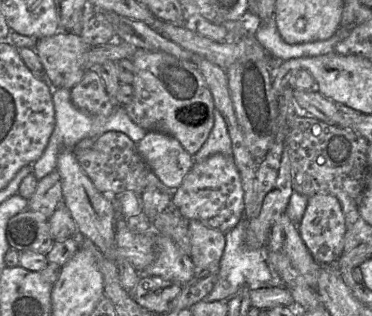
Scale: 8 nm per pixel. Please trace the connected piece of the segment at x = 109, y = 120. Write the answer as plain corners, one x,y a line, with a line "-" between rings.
53,88
53,105
55,112
55,127
42,155
31,165
31,172
37,180
42,179
52,171
56,170
59,154
65,149
73,149
75,145
85,138
97,139
109,131
117,131
126,134
134,143
139,143
147,134
147,130
135,124
124,106
115,105
115,109
108,117
88,114
76,108
71,100
71,90
64,88

